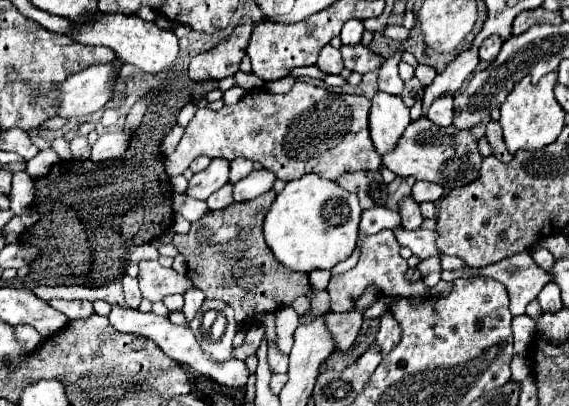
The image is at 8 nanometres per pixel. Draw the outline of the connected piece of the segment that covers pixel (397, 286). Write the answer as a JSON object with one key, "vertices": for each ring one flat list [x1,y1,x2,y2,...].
{"vertices":[[381,230,373,236,367,236,361,240,361,258,357,266,345,274,333,274,331,282,327,286,327,292,331,294,331,312,351,312,355,308,355,300,363,296,367,288,377,288,385,296,425,296,429,294,429,288,421,279,415,284,411,284,405,278,407,272,407,260,399,256,399,242,395,240,395,234,391,230]]}

